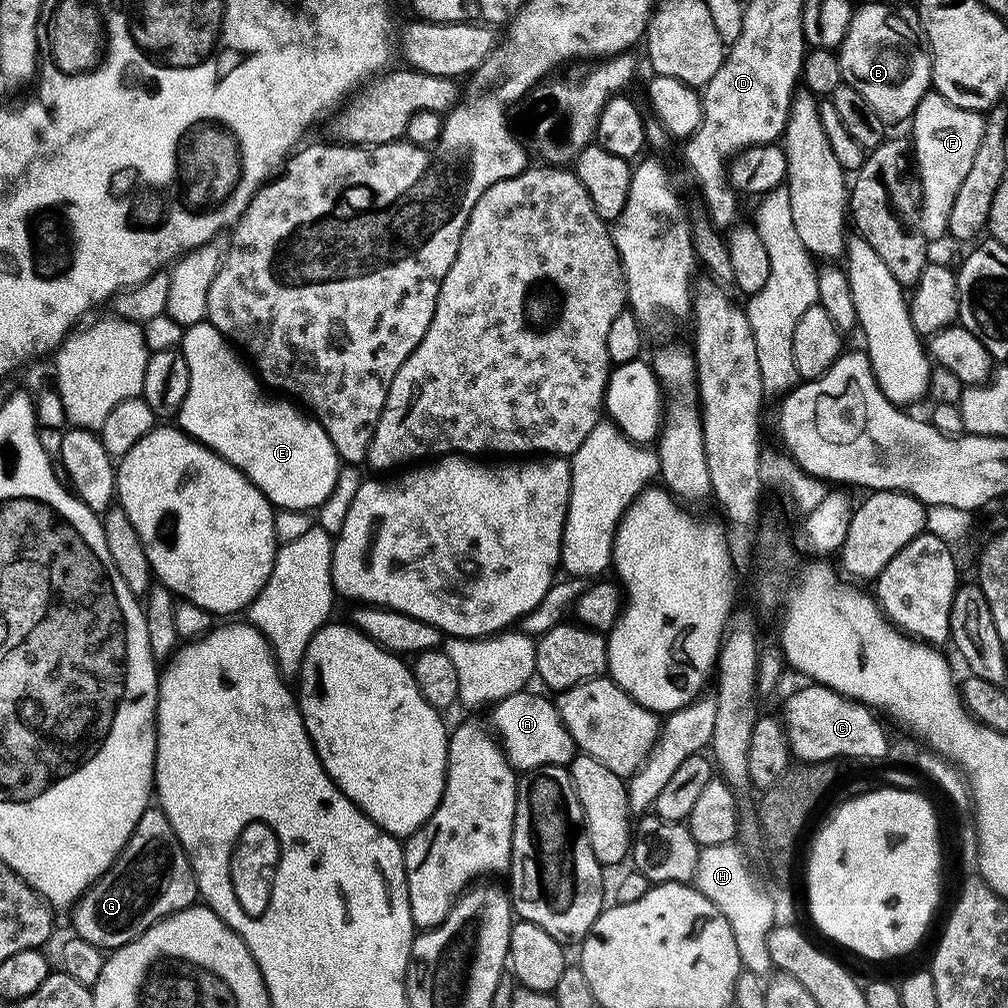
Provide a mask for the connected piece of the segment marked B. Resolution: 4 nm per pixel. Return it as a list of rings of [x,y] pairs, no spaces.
[[[868,4],[865,6],[857,7],[856,17],[854,22],[850,26],[850,30],[846,34],[844,39],[844,45],[838,50],[840,59],[840,66],[843,72],[843,79],[851,83],[854,90],[858,90],[858,94],[862,94],[862,98],[866,98],[866,102],[870,102],[870,106],[874,106],[874,114],[878,114],[878,118],[882,118],[882,122],[885,126],[892,126],[892,124],[900,124],[903,122],[911,121],[915,116],[918,106],[922,101],[930,95],[933,91],[932,81],[932,51],[929,45],[926,43],[926,35],[924,31],[924,25],[921,24],[919,11],[913,10],[912,12],[908,8],[891,8],[888,4]]]

